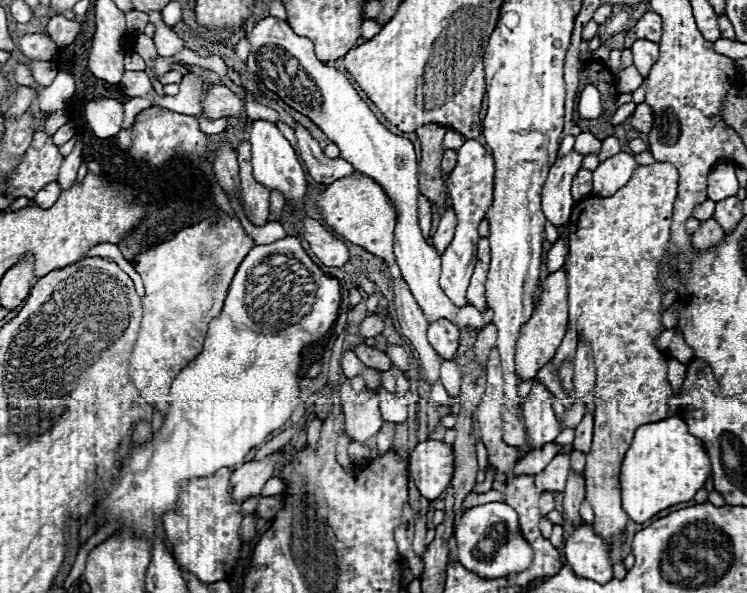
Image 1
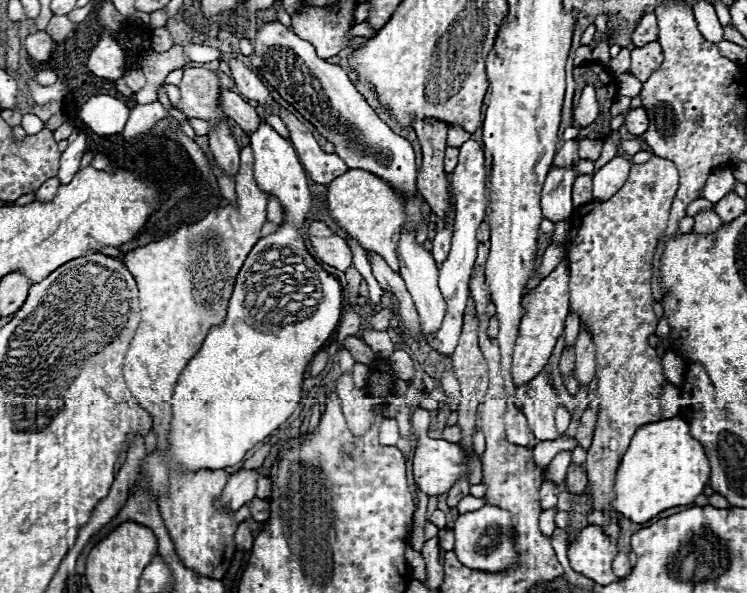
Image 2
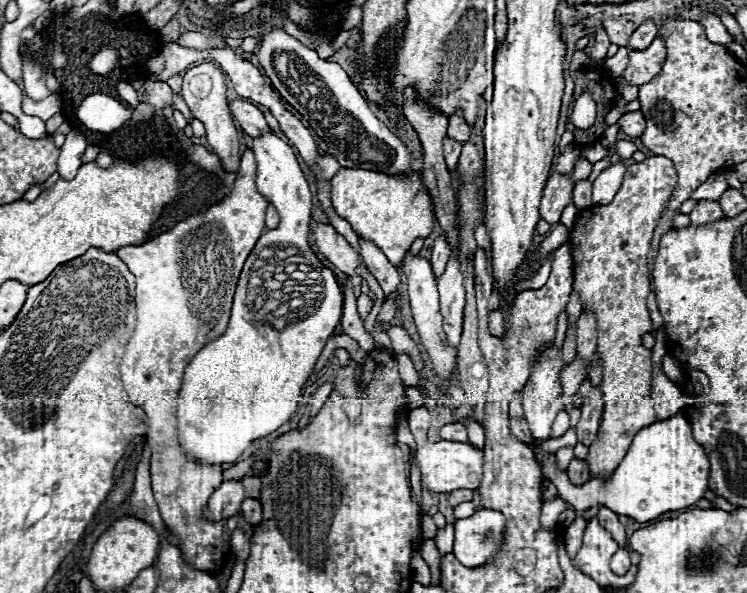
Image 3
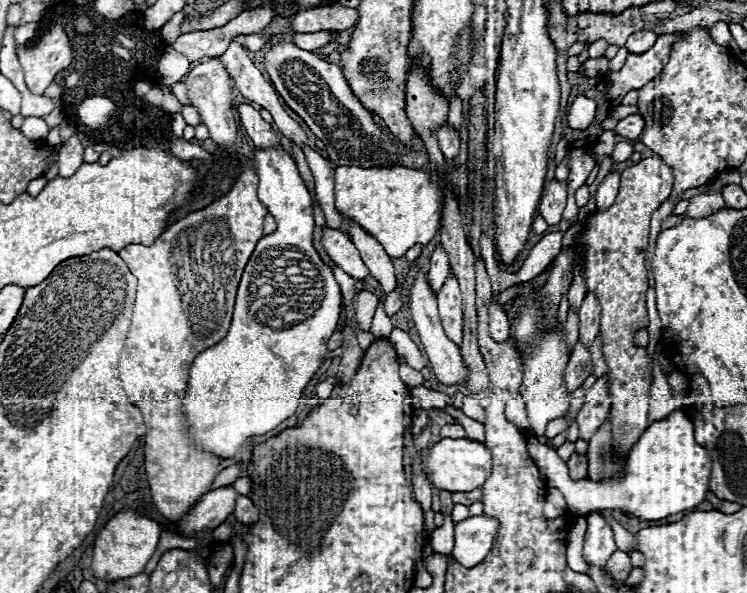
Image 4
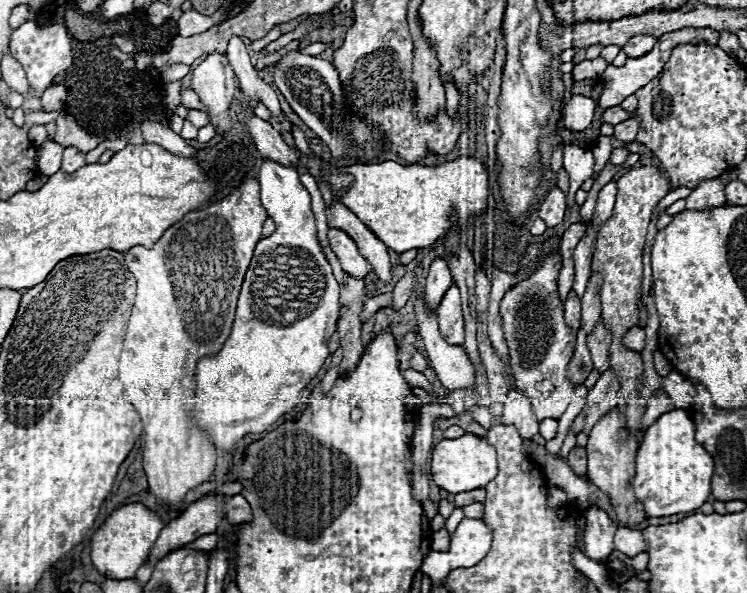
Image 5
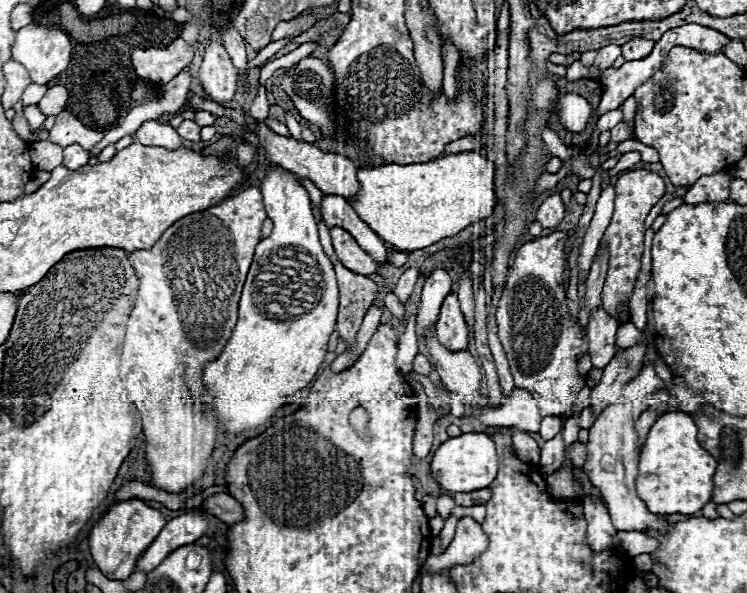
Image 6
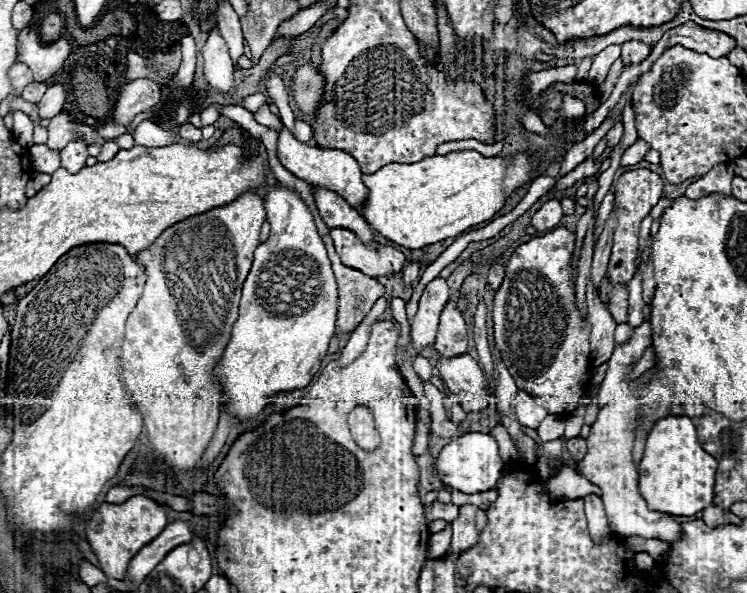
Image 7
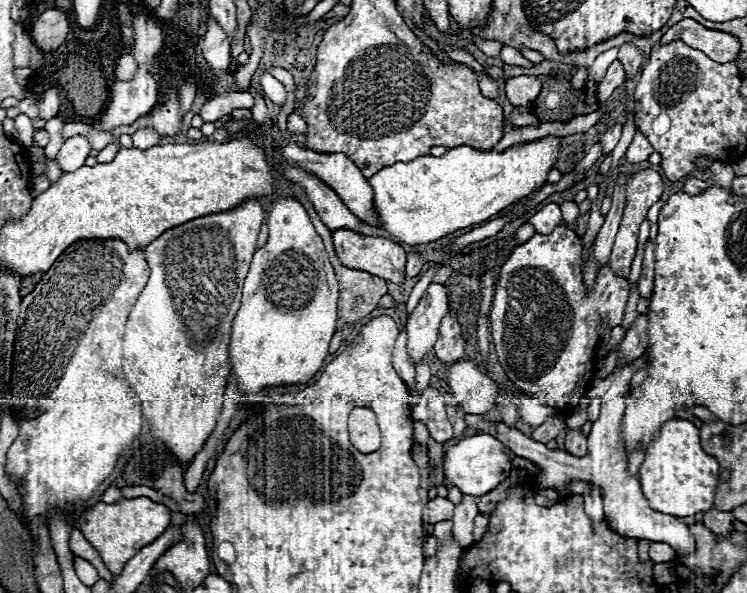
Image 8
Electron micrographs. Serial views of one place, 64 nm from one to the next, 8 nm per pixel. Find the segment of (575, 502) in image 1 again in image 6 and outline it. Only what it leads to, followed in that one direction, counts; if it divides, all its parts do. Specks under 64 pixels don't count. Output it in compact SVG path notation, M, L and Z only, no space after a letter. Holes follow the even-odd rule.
M574 442L568 448L568 456L570 456L570 462L572 462L574 468L582 468L584 466L584 460L586 460L586 446L580 444L580 442Z

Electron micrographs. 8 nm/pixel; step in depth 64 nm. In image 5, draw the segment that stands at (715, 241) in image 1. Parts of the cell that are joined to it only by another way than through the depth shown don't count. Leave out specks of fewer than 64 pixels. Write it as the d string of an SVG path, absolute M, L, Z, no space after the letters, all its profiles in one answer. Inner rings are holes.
M712 178L712 180L704 180L700 182L692 194L686 198L686 208L688 210L704 210L704 208L718 208L724 206L726 198L724 198L724 184L720 182L720 178Z

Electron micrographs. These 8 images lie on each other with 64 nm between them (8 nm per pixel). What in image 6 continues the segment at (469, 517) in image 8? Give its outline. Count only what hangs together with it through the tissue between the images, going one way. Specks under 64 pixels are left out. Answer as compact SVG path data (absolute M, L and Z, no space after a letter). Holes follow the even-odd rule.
M464 516L456 526L456 536L450 542L450 546L442 554L430 554L422 566L422 572L438 574L458 564L470 564L480 554L484 554L486 548L488 548L488 536L484 534L482 526L476 520Z

